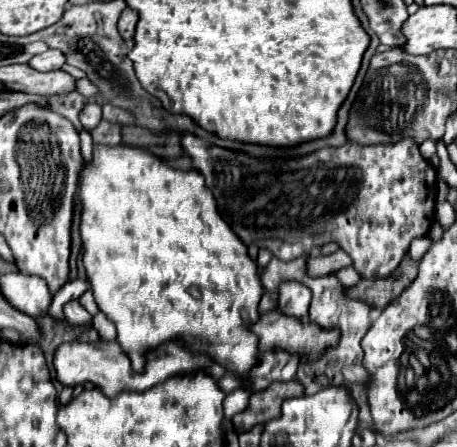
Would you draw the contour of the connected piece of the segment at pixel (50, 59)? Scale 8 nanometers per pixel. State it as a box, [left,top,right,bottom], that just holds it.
[27,49,65,71]

